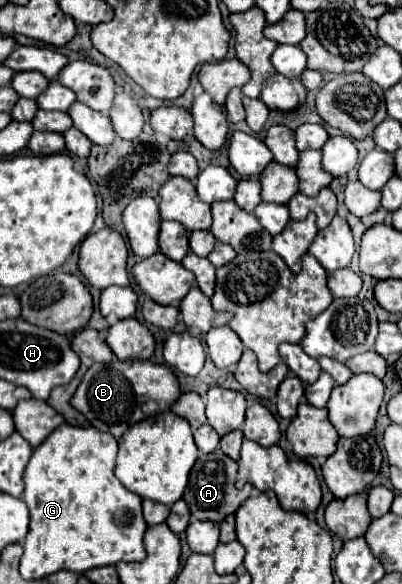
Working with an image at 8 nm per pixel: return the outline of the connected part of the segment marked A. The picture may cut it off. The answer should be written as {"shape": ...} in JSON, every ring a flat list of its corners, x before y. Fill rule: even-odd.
{"shape":[[214,450,210,454,200,454,196,464,190,470,188,488,184,492,184,500,190,506,190,512,198,520,210,520,210,522,222,522,228,514,234,514,240,504,252,494,252,486,244,486,242,490,236,490,236,472,238,464,222,454,222,450]]}

